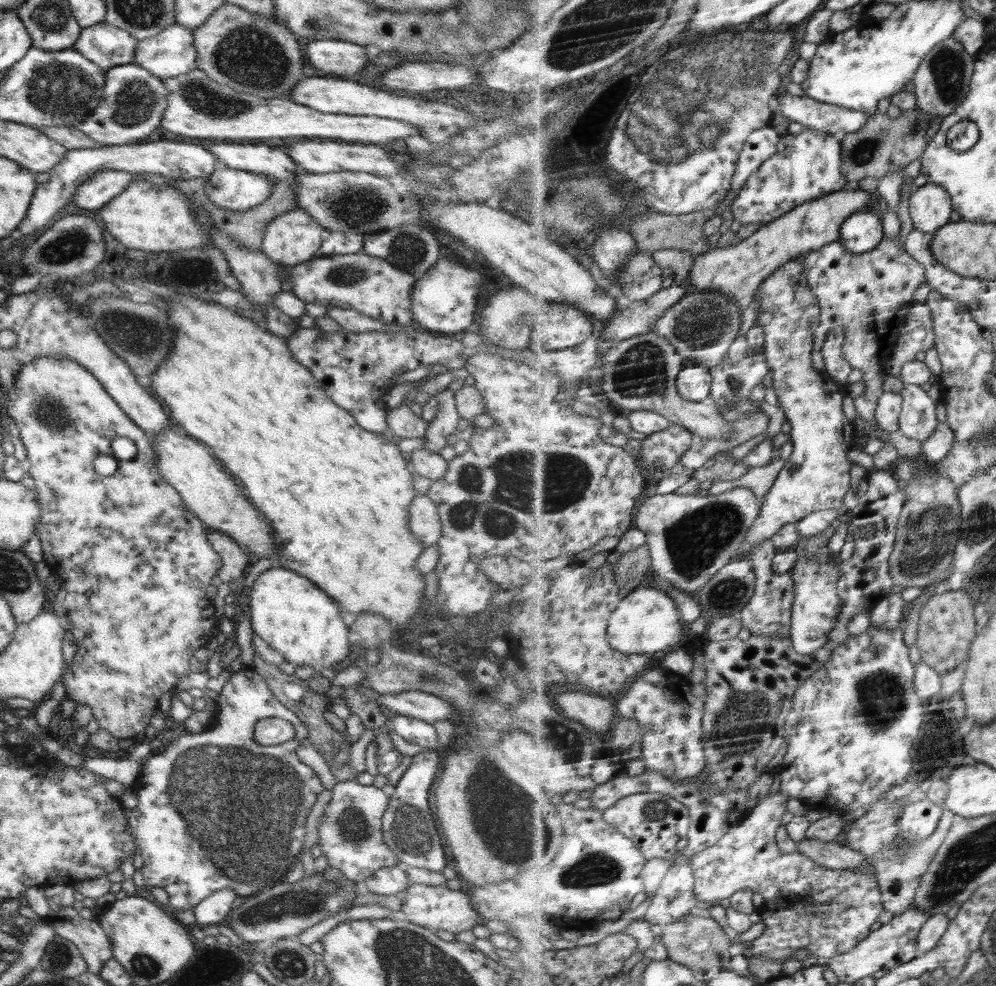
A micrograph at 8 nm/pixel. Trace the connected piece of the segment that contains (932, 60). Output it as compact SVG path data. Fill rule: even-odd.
M956 36L936 46L936 49L932 50L920 65L919 72L915 76L915 93L918 97L919 109L934 118L942 116L944 120L954 114L971 92L976 61L976 56L966 52L966 45Z

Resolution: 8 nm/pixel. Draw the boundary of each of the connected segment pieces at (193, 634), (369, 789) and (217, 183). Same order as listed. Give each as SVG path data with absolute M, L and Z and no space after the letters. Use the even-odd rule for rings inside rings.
M50 357L35 358L28 364L23 363L19 373L13 380L12 390L14 390L14 394L16 394L16 398L14 398L14 400L9 398L7 392L5 394L7 395L6 398L8 398L6 401L8 406L8 414L10 415L10 418L15 420L16 426L18 427L18 430L20 430L20 432L18 432L19 437L22 439L22 442L26 448L26 452L28 453L28 458L25 462L25 465L26 469L30 473L30 476L32 477L32 480L34 480L34 488L41 510L40 521L38 521L38 525L36 525L36 535L42 543L43 561L51 569L51 572L56 574L56 576L62 580L61 590L58 591L55 595L50 595L51 603L53 604L52 610L54 610L54 614L60 619L60 622L65 625L65 628L67 628L70 631L70 634L73 634L74 638L76 639L76 654L74 655L73 661L67 663L65 673L61 678L61 681L66 688L66 697L69 696L70 700L73 700L78 704L83 703L90 706L94 720L98 722L99 728L102 730L107 730L111 736L114 736L116 739L132 739L135 737L135 735L142 732L142 730L144 730L144 728L149 725L150 718L152 718L156 710L159 709L160 696L162 696L164 692L174 691L175 684L178 682L178 680L180 680L180 677L191 673L190 662L188 661L190 660L190 656L194 654L194 650L198 650L200 647L204 647L208 644L211 636L213 635L212 630L214 630L214 627L219 625L219 602L214 602L208 599L206 593L208 587L211 586L212 577L219 573L220 567L222 566L220 555L212 548L212 546L210 546L210 543L207 541L208 534L211 530L202 522L200 522L200 520L198 520L198 518L192 514L191 510L188 510L188 507L183 504L182 499L180 496L178 496L178 492L176 492L176 490L174 490L170 484L166 484L166 482L164 482L164 478L158 474L158 468L156 468L156 452L154 452L152 440L148 438L148 435L139 426L136 426L135 422L132 422L132 419L120 408L120 406L118 406L118 404L116 404L116 401L108 394L108 391L104 390L104 387L100 384L100 381L94 377L92 373L89 373L88 370L86 370L81 364L78 364L75 360L66 357L60 357L57 359ZM116 437L124 437L128 438L128 440L132 440L132 442L134 442L136 445L136 448L138 448L138 453L132 460L118 460L119 471L117 474L112 476L98 475L95 472L93 461L95 458L97 458L97 456L102 455L112 456L112 458L116 460L115 455L113 454L113 451L110 447L110 443Z
M348 779L332 788L332 799L320 817L319 845L328 859L328 864L356 884L366 880L379 868L399 863L398 857L386 846L382 834L382 817L388 808L389 791L374 785L358 784Z
M217 166L205 184L205 192L220 208L245 211L264 202L274 183L261 174Z

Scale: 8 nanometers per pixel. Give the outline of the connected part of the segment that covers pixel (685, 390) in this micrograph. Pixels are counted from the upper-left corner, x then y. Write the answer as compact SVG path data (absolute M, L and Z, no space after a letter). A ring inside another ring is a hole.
M704 365L686 366L679 374L679 391L684 398L694 402L710 399L713 391L713 369Z

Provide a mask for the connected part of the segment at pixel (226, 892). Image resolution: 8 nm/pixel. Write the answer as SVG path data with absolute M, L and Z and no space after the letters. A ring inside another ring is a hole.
M231 888L216 891L212 896L200 901L194 908L198 924L222 924L233 909L236 894Z

